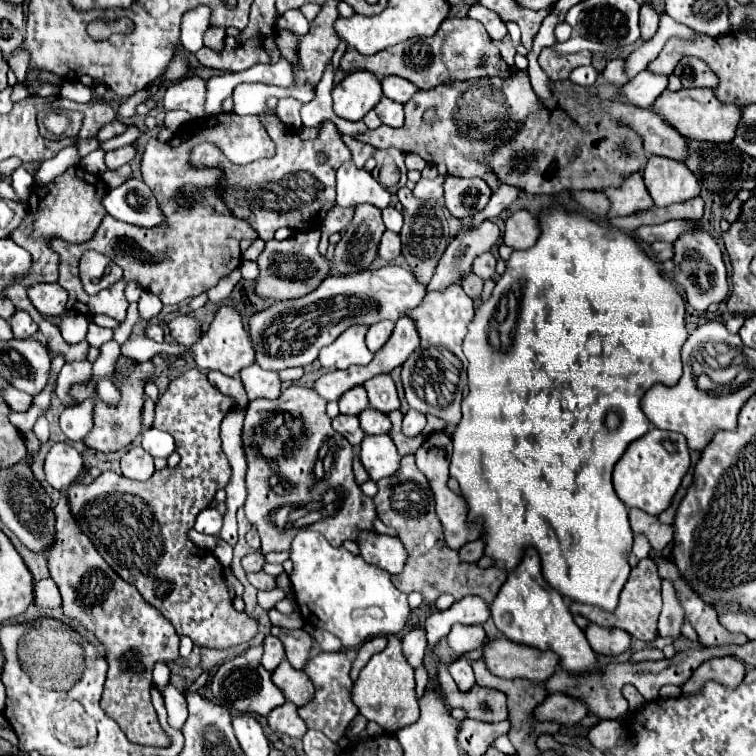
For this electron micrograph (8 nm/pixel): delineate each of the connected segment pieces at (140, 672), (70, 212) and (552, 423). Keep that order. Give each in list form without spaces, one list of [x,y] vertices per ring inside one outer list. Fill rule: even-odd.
[[[66,495],[60,497],[54,507],[56,513],[56,537],[46,551],[46,561],[50,577],[60,589],[64,617],[74,619],[86,627],[106,649],[108,677],[104,683],[104,693],[100,707],[112,717],[126,737],[138,745],[156,745],[166,747],[168,737],[158,725],[156,711],[150,703],[152,689],[152,669],[154,669],[154,687],[162,693],[170,683],[170,667],[166,663],[176,661],[178,641],[174,627],[164,619],[164,615],[148,605],[134,589],[134,585],[124,583],[110,565],[100,557],[90,539],[80,531],[72,513],[68,511]],[[118,627],[120,627],[120,693],[118,693]]]
[[[80,165],[70,167],[66,173],[56,177],[46,187],[38,187],[38,185],[32,187],[32,195],[30,195],[30,201],[28,201],[30,215],[10,235],[18,245],[22,245],[24,249],[28,249],[32,253],[32,267],[28,272],[28,277],[20,281],[22,285],[30,287],[30,285],[36,285],[36,283],[58,281],[60,256],[52,251],[52,247],[48,243],[52,239],[64,239],[68,243],[90,241],[94,237],[96,229],[100,227],[100,221],[106,215],[106,211],[100,203],[106,189],[108,187],[106,187],[106,183],[102,181],[100,175],[92,175]]]
[[[564,209],[542,211],[540,215],[542,233],[532,249],[514,251],[506,263],[506,273],[494,287],[494,293],[488,301],[480,305],[476,317],[468,325],[464,339],[464,355],[468,359],[468,397],[462,401],[462,421],[458,423],[452,435],[452,461],[450,475],[458,481],[460,493],[468,505],[468,523],[482,519],[480,541],[484,541],[484,555],[494,559],[506,573],[512,571],[524,551],[534,547],[542,561],[542,575],[550,587],[560,591],[566,599],[574,603],[590,603],[604,611],[614,611],[618,605],[618,595],[630,575],[630,551],[632,551],[632,529],[628,521],[628,509],[620,501],[612,485],[612,469],[622,457],[626,447],[640,439],[650,421],[640,409],[640,401],[648,387],[654,383],[676,383],[682,375],[680,347],[684,345],[688,333],[684,327],[684,301],[676,287],[670,281],[664,281],[658,273],[658,265],[638,247],[638,243],[612,227],[600,227],[594,221],[566,213]]]

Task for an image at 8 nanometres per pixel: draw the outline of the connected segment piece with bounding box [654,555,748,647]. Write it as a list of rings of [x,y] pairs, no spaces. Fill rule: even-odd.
[[[654,557],[656,565],[658,565],[658,573],[662,579],[668,579],[678,595],[678,601],[684,607],[684,619],[696,629],[700,643],[704,647],[720,647],[720,645],[744,645],[748,639],[740,633],[730,633],[728,629],[724,629],[716,617],[716,611],[706,605],[704,601],[700,601],[696,597],[696,593],[692,593],[692,589],[684,583],[684,579],[680,577],[676,565],[668,559],[668,557]]]

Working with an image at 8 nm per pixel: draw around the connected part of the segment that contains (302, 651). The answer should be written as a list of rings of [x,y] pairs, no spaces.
[[[272,627],[272,635],[276,635],[286,649],[286,659],[290,661],[290,665],[294,665],[296,669],[302,669],[306,659],[308,659],[308,651],[314,645],[314,639],[304,631],[304,629],[282,629],[282,627]]]

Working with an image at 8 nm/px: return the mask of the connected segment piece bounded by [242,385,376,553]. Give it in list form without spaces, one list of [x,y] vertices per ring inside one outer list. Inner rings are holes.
[[[290,385],[280,393],[278,399],[256,399],[250,401],[246,407],[246,419],[242,429],[242,443],[244,453],[248,461],[246,471],[246,489],[248,497],[244,503],[246,519],[258,529],[260,541],[262,541],[262,553],[270,551],[288,551],[290,541],[296,533],[296,529],[280,531],[270,521],[270,511],[282,505],[304,505],[312,501],[312,493],[324,495],[328,491],[336,493],[334,501],[334,513],[308,525],[310,529],[322,533],[334,547],[340,547],[346,539],[356,541],[356,533],[360,529],[372,529],[372,519],[376,517],[376,509],[370,497],[366,497],[360,487],[354,481],[352,475],[352,445],[332,429],[330,417],[326,415],[326,401],[314,393],[314,389],[306,389],[300,385]],[[274,413],[290,413],[292,417],[302,419],[302,431],[294,439],[294,449],[290,455],[282,455],[278,459],[266,461],[260,453],[256,453],[256,441],[254,433],[260,429],[260,425],[266,423],[268,415]]]

